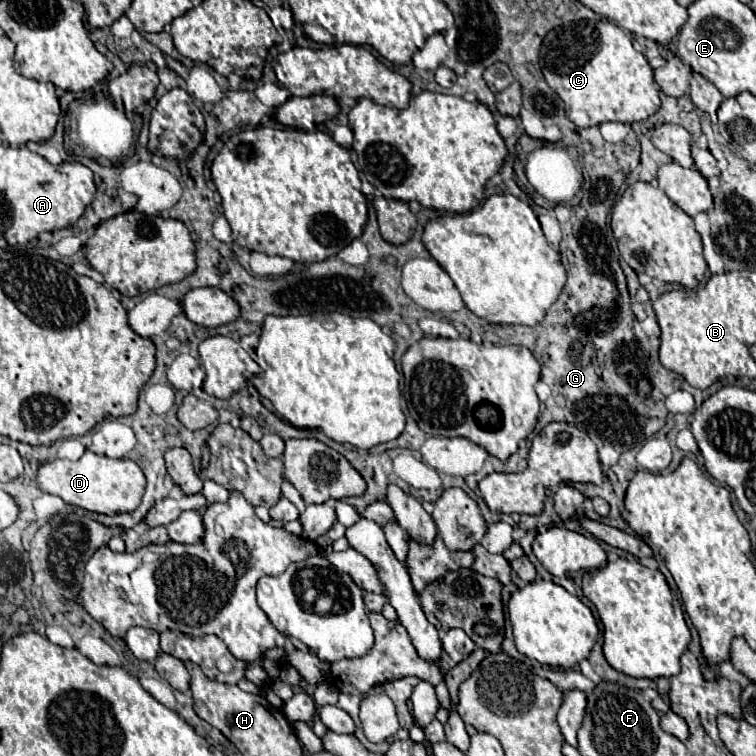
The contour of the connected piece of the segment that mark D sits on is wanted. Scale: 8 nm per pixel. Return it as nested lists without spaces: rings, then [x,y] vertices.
[[[89,450],[75,462],[57,458],[41,464],[37,472],[37,484],[43,492],[61,496],[67,504],[99,514],[133,512],[141,504],[141,496],[145,492],[145,476],[133,460],[97,456]]]

